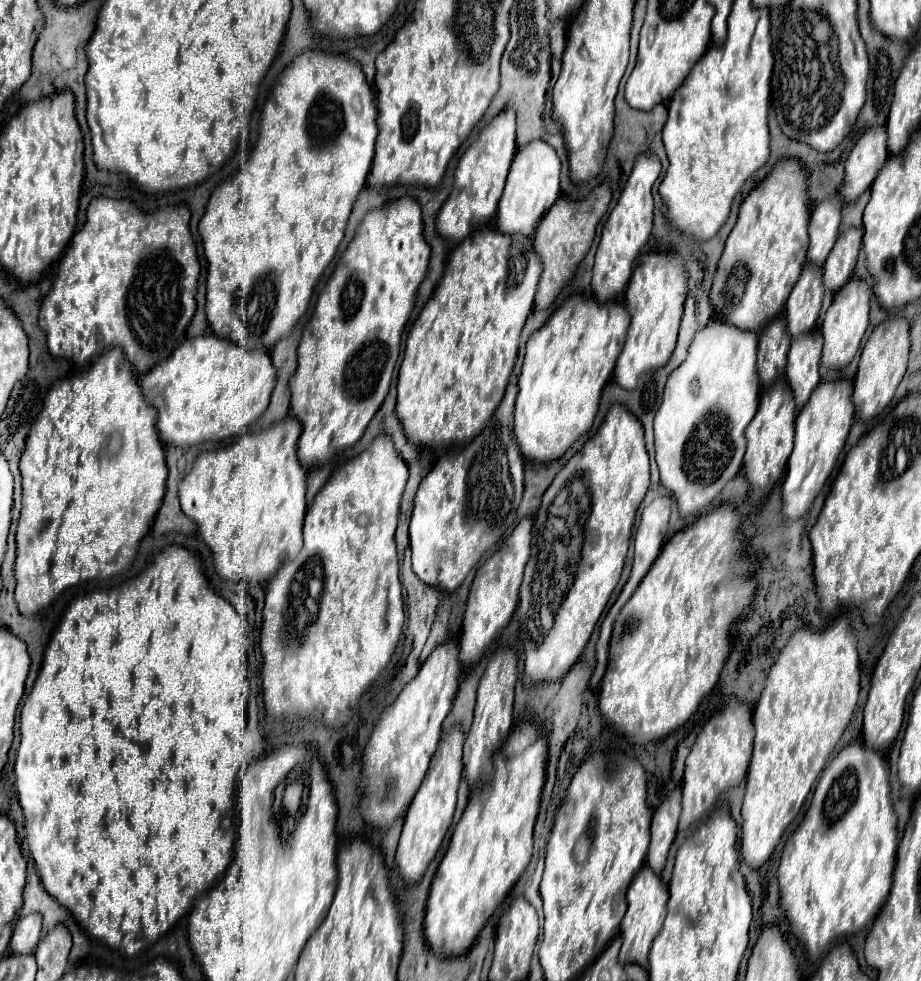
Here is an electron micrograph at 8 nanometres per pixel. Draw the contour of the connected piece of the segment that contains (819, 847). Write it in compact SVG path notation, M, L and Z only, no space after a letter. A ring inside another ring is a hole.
M860 741L844 747L822 771L804 821L784 845L776 875L780 887L780 907L786 913L792 933L814 961L824 953L832 937L858 933L870 927L890 893L898 851L898 829L888 775L888 763L882 753L864 747Z

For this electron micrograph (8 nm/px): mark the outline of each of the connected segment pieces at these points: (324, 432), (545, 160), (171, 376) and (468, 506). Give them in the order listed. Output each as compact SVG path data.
M402 197L398 201L392 201L388 203L386 207L382 209L376 209L376 211L370 211L360 229L356 231L354 239L350 241L348 249L342 253L328 285L324 287L324 291L320 293L318 301L316 301L316 309L314 309L314 315L308 323L308 331L312 333L314 339L310 341L300 341L300 347L298 347L298 369L294 371L294 375L290 377L290 393L292 393L292 403L290 403L290 415L296 417L300 423L302 423L302 435L298 439L298 459L304 467L312 467L312 465L320 465L320 463L326 463L334 457L334 453L338 449L346 449L346 447L352 447L364 433L366 425L370 423L370 419L374 417L374 413L380 409L384 397L388 395L388 389L390 389L390 381L392 381L392 373L394 373L394 365L398 361L398 355L400 355L400 339L402 339L402 331L404 331L404 325L412 313L412 307L414 307L414 299L416 299L416 291L422 283L422 279L426 277L426 269L428 269L428 259L430 259L430 245L426 243L424 235L422 235L422 213L420 213L420 203L414 201L412 197Z
M532 141L526 147L518 149L512 161L506 189L498 203L496 225L502 233L508 233L508 235L520 233L530 237L534 235L544 213L552 207L552 203L558 197L560 197L560 159L546 141Z
M216 335L186 339L164 363L142 381L144 399L158 411L156 429L162 443L192 447L204 441L222 441L242 435L268 407L276 383L270 353L244 351Z
M490 423L484 431L466 445L456 457L444 455L438 459L434 469L422 479L420 489L414 499L414 513L410 521L410 549L412 549L412 569L428 585L442 591L456 591L470 569L480 561L480 557L498 543L504 531L516 521L516 509L522 501L524 491L524 459L520 455L518 443L510 427Z

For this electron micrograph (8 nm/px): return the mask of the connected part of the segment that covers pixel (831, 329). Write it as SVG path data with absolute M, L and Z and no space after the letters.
M852 277L836 295L832 305L826 311L824 323L822 323L822 335L824 335L824 351L822 351L822 363L832 369L844 369L854 355L860 349L860 341L868 329L868 311L870 311L870 287L860 281L858 277Z

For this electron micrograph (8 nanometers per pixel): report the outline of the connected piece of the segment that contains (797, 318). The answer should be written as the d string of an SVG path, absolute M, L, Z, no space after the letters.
M804 265L798 283L794 285L786 303L786 329L792 339L810 333L820 315L824 297L822 269Z

